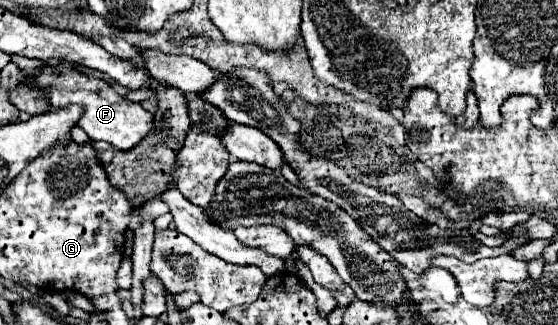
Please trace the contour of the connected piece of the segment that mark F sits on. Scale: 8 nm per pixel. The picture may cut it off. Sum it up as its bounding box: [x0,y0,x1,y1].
[34,62,154,152]

